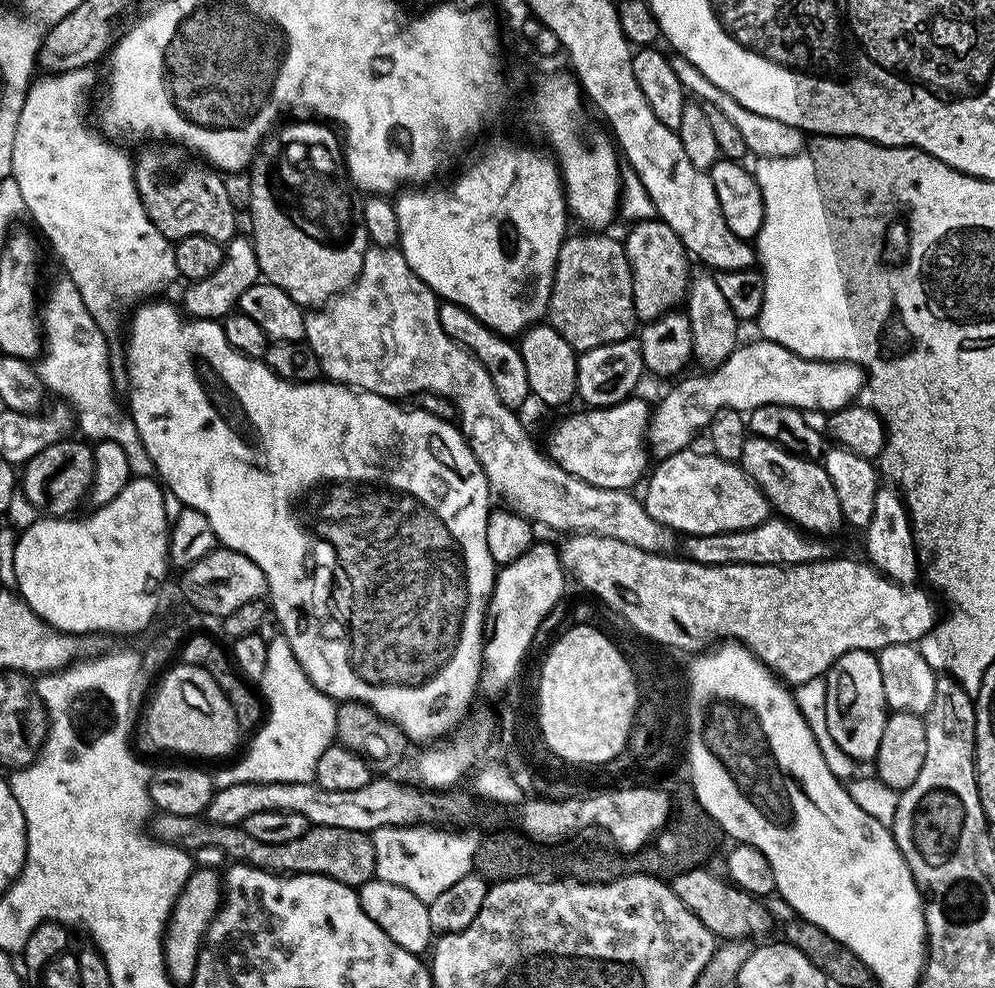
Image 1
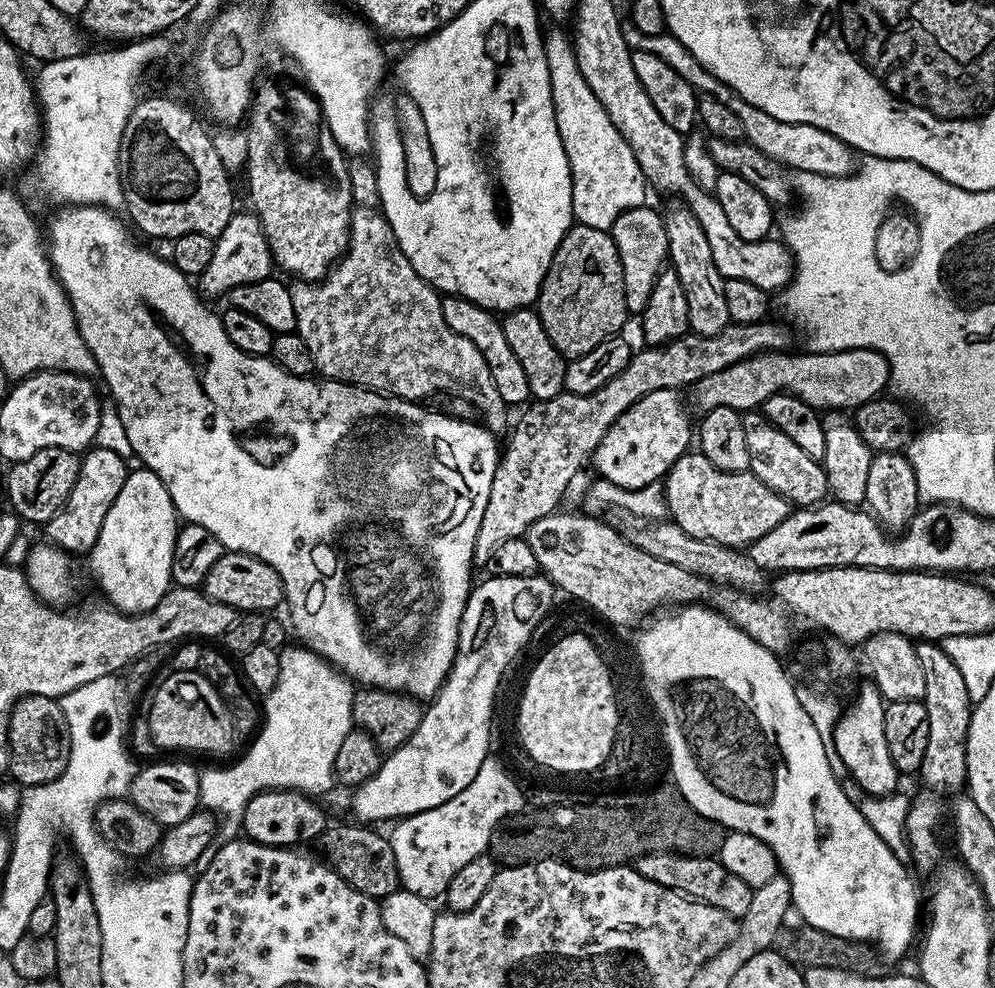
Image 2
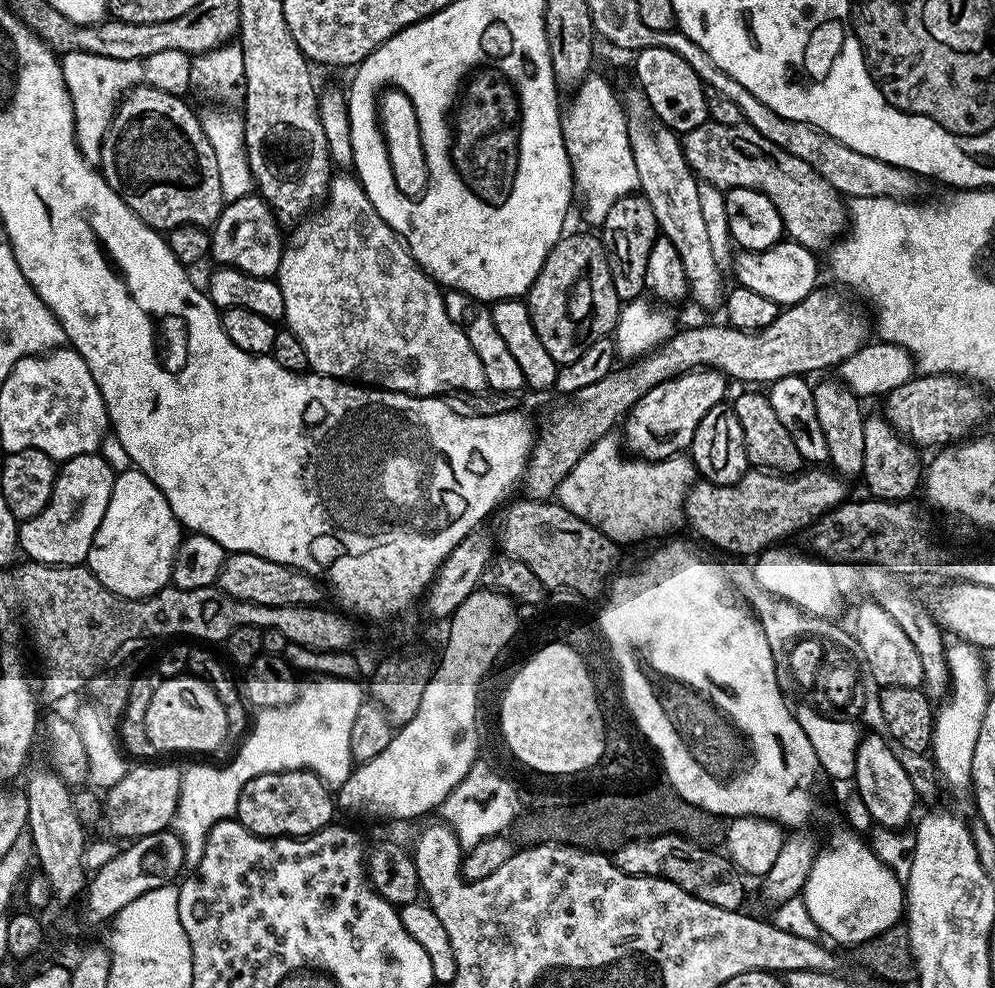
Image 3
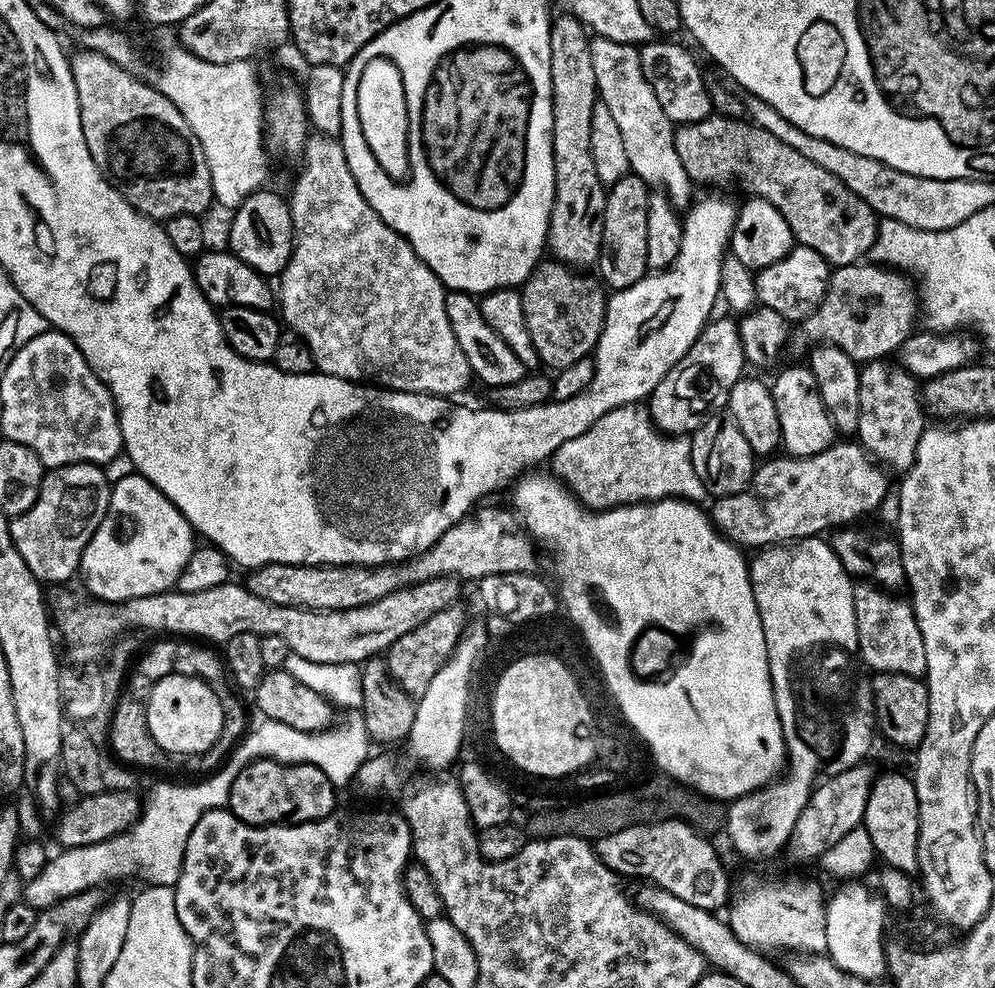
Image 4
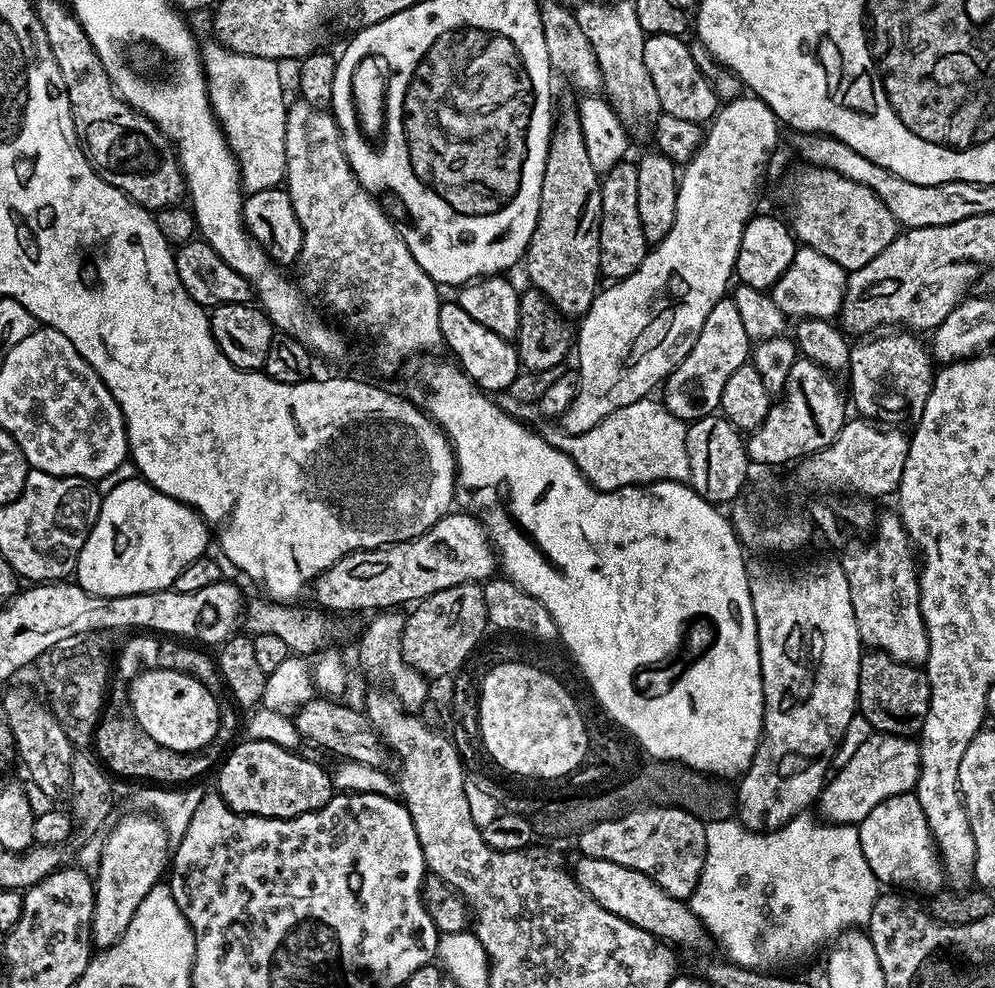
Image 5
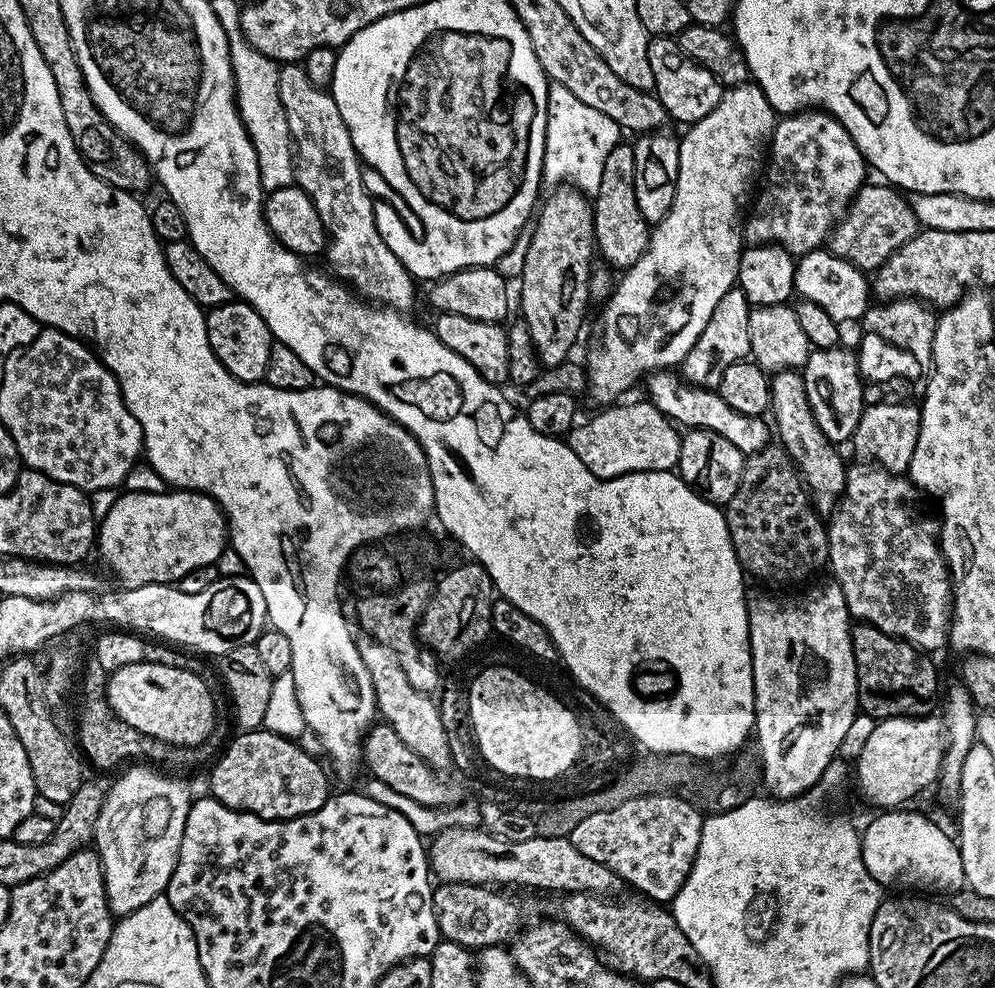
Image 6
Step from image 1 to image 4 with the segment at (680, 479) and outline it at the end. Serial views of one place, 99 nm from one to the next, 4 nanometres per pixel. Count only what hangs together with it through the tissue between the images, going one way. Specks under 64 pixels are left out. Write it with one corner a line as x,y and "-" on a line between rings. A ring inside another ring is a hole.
833,442
826,450
813,456
780,454
765,459
761,464
764,465
755,469
749,487
733,496
719,497
713,503
716,505
710,508
710,520
719,535
741,549
763,550
769,546
804,540
808,536
820,536
824,531
827,533
841,526
855,525
863,521
860,519
867,512
874,511
888,496
889,473
856,442

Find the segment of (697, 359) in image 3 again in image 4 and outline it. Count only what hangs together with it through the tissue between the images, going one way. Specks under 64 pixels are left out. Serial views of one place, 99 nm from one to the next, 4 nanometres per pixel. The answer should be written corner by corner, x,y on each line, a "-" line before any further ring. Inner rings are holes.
857,262
842,264
831,269
828,289
822,302
814,310
814,314
799,321
798,328
800,328
801,338
808,343
808,346
818,344
838,346
838,350
846,350
850,358
858,362
867,362
883,360
899,353
906,338
912,335
917,327
916,320
918,324
918,288
903,271
891,266
881,266
875,262

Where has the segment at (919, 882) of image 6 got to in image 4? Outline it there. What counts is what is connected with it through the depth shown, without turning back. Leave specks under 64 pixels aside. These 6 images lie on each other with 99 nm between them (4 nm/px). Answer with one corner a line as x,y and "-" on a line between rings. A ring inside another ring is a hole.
884,772
872,781
870,798
866,802
862,827
870,834
876,856
884,859
890,868
897,868
909,874
917,871
918,854
918,798
916,786
900,772

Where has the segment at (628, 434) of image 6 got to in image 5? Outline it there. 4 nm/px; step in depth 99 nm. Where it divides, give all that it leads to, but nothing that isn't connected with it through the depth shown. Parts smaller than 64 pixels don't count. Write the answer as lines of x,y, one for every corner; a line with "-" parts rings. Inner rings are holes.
647,396
629,406
620,407
608,415
593,430
585,434
570,435
554,429
545,433
544,439
549,447
560,449
576,464
589,485
605,494
612,494
635,486
651,486
658,481
672,480
677,484
689,481
690,460
686,452
687,423
668,412
668,408
659,400

